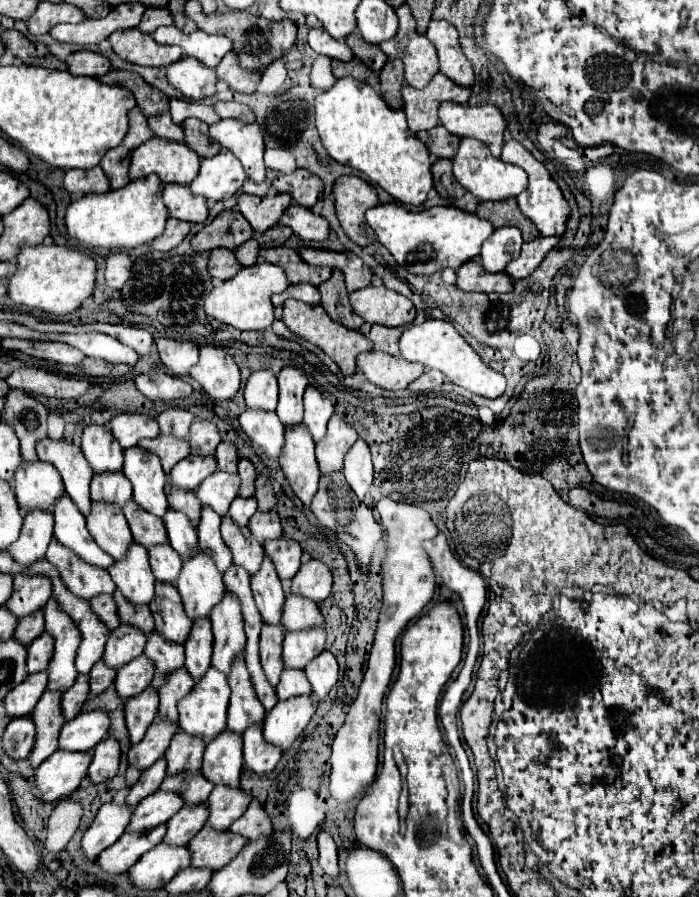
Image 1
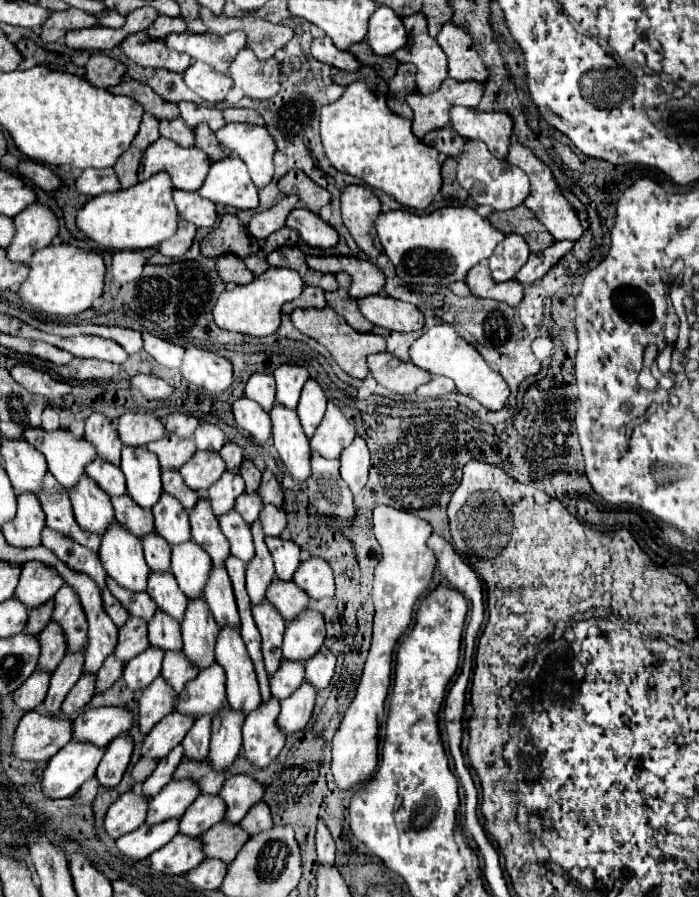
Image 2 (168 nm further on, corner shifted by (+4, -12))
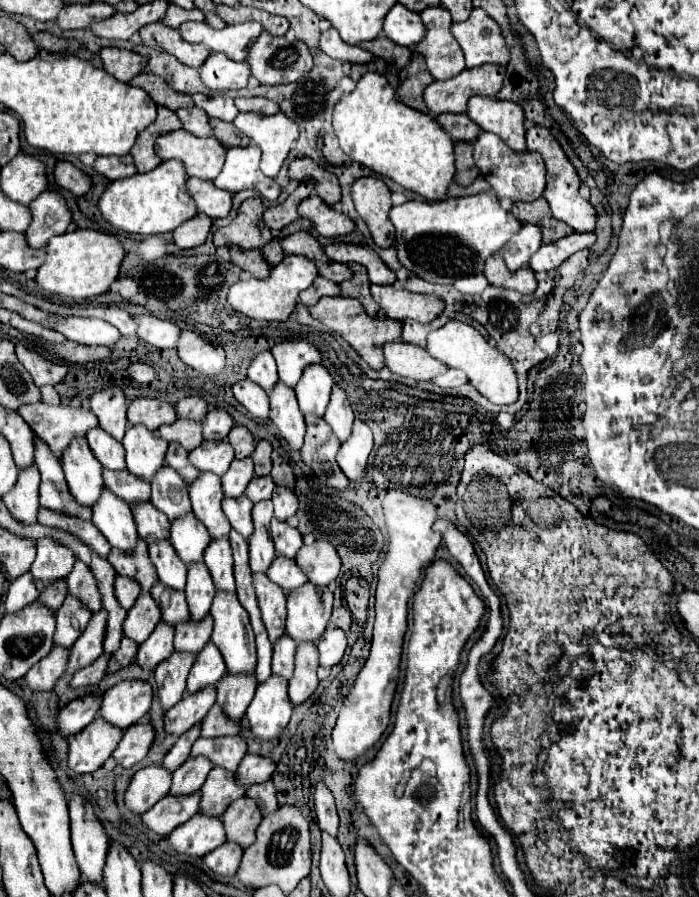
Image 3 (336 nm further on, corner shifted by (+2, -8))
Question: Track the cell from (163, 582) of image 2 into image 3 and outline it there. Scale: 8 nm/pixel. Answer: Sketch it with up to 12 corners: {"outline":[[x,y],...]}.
{"outline":[[170,542],[148,544],[158,580],[184,590],[188,568]]}

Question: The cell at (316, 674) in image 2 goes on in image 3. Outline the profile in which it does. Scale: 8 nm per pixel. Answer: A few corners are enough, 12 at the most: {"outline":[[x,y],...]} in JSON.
{"outline":[[328,628],[318,640],[322,668],[336,666],[346,634]]}

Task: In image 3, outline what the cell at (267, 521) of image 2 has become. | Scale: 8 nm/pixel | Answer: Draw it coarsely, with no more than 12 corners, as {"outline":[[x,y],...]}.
{"outline":[[276,488],[274,516],[286,520],[298,510],[292,488]]}

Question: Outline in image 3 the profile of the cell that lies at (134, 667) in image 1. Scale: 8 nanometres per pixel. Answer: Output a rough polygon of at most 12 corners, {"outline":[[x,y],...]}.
{"outline":[[158,628],[138,648],[136,660],[156,668],[174,652],[174,628]]}

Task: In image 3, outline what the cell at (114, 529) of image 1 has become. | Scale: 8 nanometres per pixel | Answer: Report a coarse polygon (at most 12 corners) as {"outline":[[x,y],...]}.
{"outline":[[86,438],[70,442],[62,468],[70,492],[92,506],[102,492],[102,464]]}

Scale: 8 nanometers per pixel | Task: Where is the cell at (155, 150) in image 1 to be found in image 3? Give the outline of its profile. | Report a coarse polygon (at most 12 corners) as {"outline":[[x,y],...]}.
{"outline":[[174,130],[156,140],[162,160],[214,180],[226,148],[214,136]]}

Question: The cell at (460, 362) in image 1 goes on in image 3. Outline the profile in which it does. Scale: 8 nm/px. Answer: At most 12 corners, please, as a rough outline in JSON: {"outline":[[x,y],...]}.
{"outline":[[466,322],[428,336],[426,350],[494,404],[518,400],[512,362]]}

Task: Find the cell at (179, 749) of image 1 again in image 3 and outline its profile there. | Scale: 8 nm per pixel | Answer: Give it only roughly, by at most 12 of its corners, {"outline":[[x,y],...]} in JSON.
{"outline":[[218,704],[202,720],[204,738],[234,736],[242,724],[230,724]]}

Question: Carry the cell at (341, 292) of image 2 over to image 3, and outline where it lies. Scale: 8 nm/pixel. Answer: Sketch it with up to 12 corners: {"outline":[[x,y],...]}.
{"outline":[[348,264],[354,278],[340,284],[342,296],[360,300],[372,318],[386,312],[370,296],[370,278],[362,264]]}

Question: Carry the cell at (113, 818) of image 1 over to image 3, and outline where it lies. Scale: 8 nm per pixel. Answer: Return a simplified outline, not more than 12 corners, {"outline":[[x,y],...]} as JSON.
{"outline":[[150,764],[138,770],[126,806],[138,814],[170,792],[172,772]]}

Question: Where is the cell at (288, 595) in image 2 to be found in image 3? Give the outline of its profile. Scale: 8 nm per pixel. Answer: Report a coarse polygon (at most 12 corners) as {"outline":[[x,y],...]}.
{"outline":[[276,556],[266,574],[286,592],[308,580],[296,560]]}

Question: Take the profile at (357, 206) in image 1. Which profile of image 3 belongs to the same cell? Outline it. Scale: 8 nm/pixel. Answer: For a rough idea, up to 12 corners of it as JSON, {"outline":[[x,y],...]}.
{"outline":[[376,176],[352,186],[352,200],[380,248],[394,244],[388,186]]}

